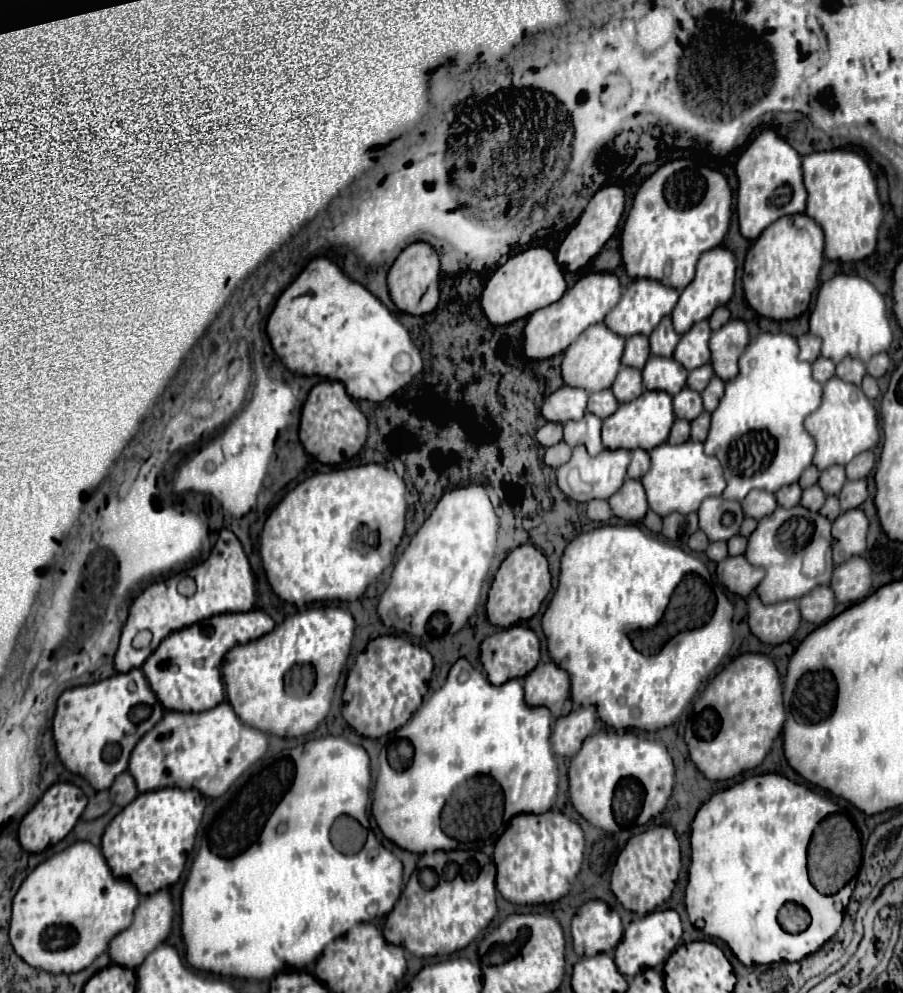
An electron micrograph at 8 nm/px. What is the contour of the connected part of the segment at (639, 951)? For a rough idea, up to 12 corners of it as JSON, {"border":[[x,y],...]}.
{"border":[[679,914],[633,920],[613,952],[621,974],[663,964],[681,944]]}

